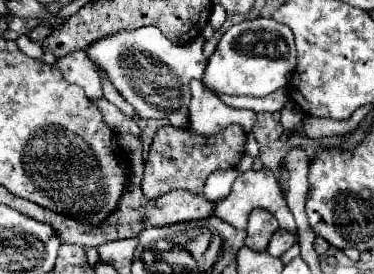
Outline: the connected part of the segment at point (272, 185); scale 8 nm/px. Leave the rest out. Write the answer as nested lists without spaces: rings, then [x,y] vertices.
[[[263,167],[261,171],[253,171],[253,169],[251,169],[251,171],[241,173],[241,175],[237,177],[237,181],[233,183],[231,195],[215,205],[215,217],[219,217],[219,219],[231,223],[231,225],[237,227],[237,229],[245,229],[245,227],[247,227],[249,213],[251,213],[253,209],[257,209],[257,207],[269,211],[269,213],[279,221],[281,227],[289,229],[294,235],[298,236],[297,230],[295,229],[293,213],[289,211],[289,207],[287,207],[287,203],[285,203],[285,193],[281,191],[279,181],[277,181],[275,175],[271,173],[271,169],[267,169],[267,167]]]

